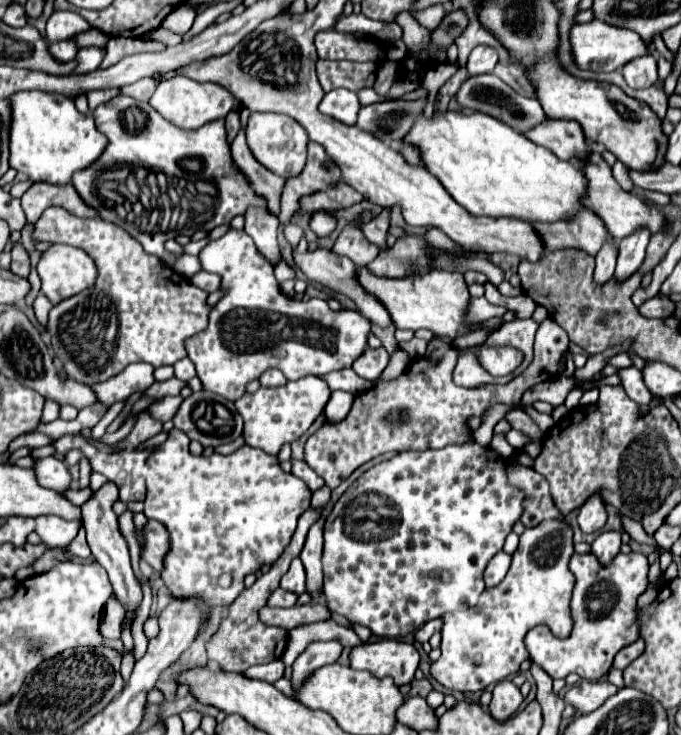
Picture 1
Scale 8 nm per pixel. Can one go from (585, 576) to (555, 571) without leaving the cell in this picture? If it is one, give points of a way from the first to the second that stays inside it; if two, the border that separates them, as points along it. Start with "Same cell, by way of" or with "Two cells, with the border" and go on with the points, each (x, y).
Two cells, with the border (571, 629), (573, 628), (573, 620), (570, 616), (570, 600), (572, 590), (574, 589), (575, 576), (570, 572), (569, 561), (573, 553), (575, 553)

